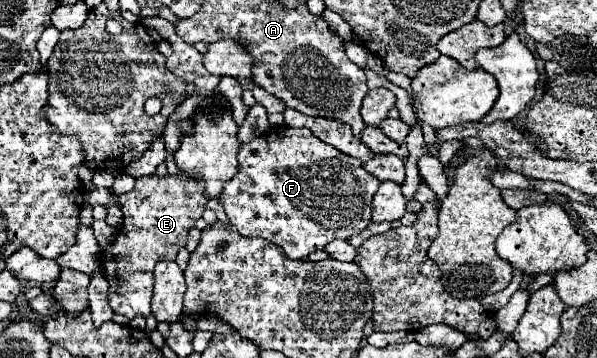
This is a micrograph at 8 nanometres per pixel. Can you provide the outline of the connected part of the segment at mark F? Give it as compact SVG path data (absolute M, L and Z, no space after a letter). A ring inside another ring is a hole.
M288 126L270 128L262 138L254 138L240 146L238 164L238 174L224 184L222 196L218 198L230 224L234 224L242 236L266 238L294 260L304 260L308 254L324 250L324 246L336 238L348 240L370 224L370 204L380 180L368 174L360 160L338 152L330 144L318 142L310 130L296 130Z

